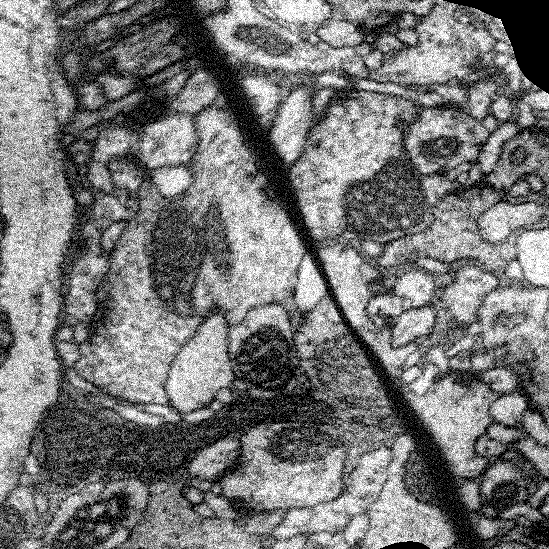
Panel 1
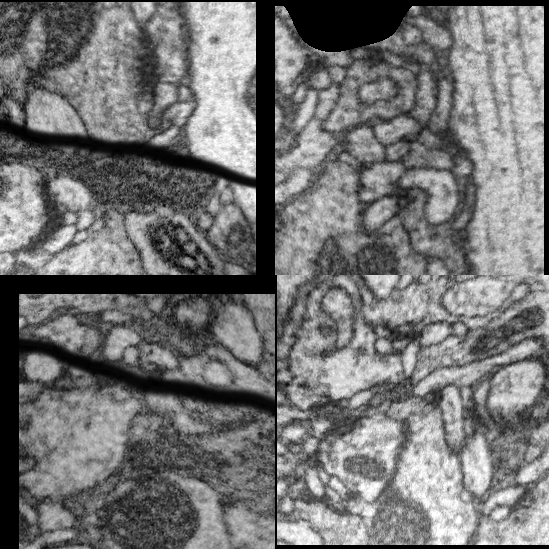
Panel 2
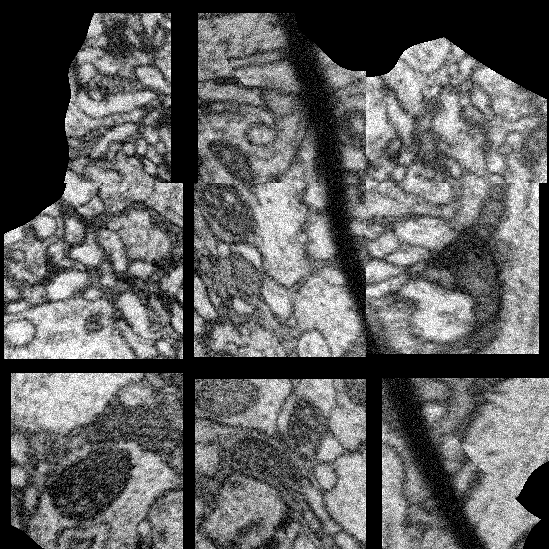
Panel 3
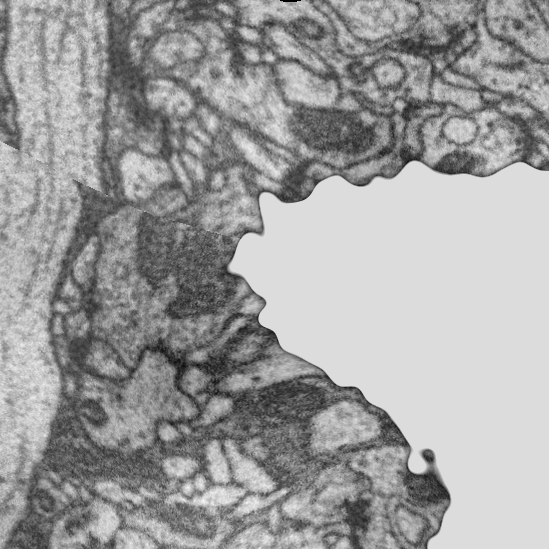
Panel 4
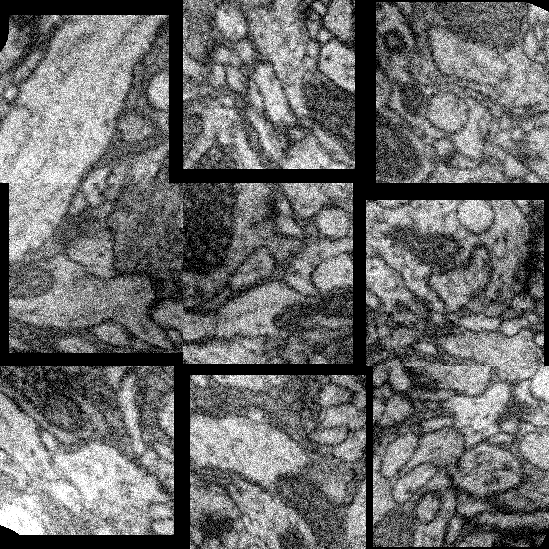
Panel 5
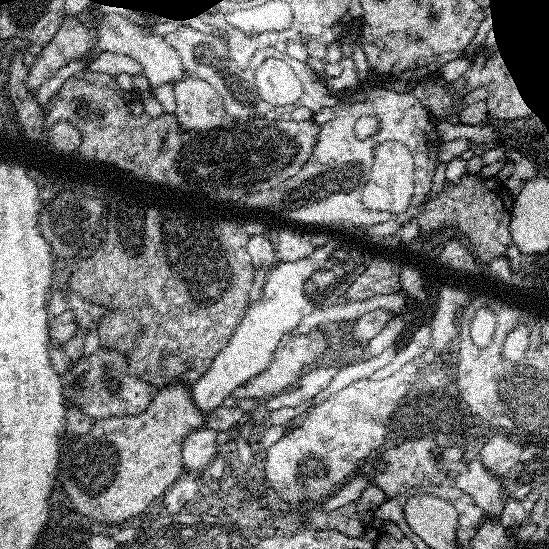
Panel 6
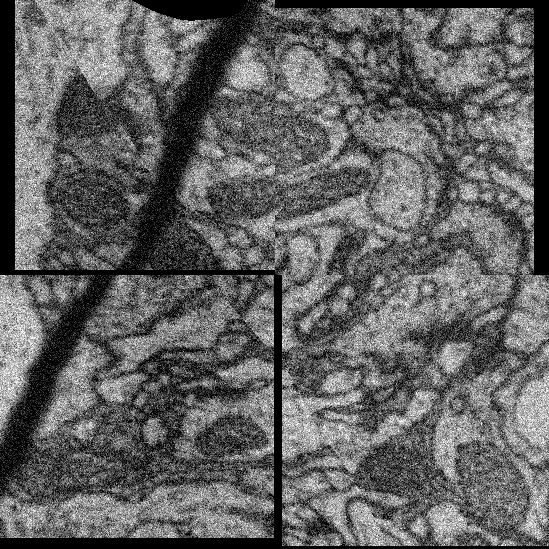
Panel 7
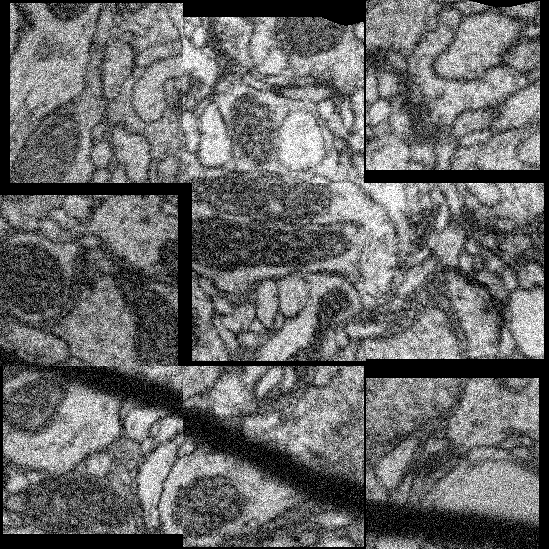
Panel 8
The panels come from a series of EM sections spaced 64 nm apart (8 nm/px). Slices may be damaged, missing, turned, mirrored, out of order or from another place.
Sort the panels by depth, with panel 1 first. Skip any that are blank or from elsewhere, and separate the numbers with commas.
1, 2, 3, 4, 5, 6, 7, 8

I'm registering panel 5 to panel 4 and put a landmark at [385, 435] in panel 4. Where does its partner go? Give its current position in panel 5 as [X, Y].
[274, 481]

